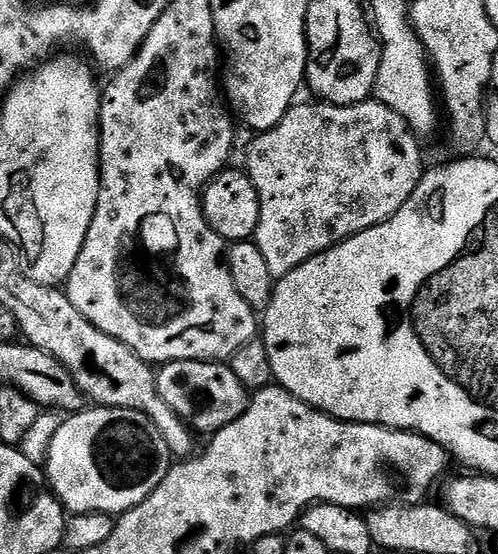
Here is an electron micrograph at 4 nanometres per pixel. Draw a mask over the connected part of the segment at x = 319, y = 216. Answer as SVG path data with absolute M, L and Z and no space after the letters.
M375 100L353 106L311 101L293 105L273 130L257 133L248 150L246 173L260 201L254 241L262 256L266 256L273 280L286 276L298 264L306 264L315 254L392 218L410 200L426 173L417 135L394 108Z

